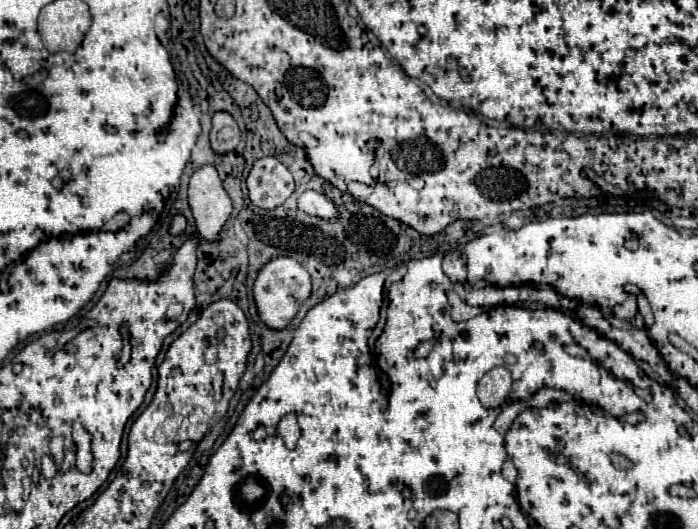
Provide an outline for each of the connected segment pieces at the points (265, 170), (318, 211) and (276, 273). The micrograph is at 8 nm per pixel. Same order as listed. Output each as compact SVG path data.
M263 157L253 163L247 177L247 189L253 205L275 209L293 193L293 177L279 159Z
M305 191L299 197L299 209L309 215L323 215L327 219L331 219L331 215L339 215L335 201L319 191Z
M277 257L277 259L271 259L259 271L259 275L255 279L253 295L255 295L257 311L263 319L263 323L269 325L271 329L285 329L289 325L289 321L295 317L295 313L299 311L301 303L311 295L311 277L309 277L307 269L303 265L299 265L295 259Z

